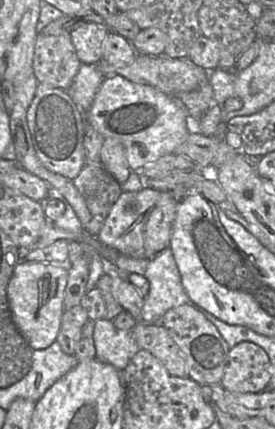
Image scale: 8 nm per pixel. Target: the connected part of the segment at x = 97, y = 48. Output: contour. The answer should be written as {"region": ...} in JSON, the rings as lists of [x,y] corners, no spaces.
{"region":[[[84,23],[69,33],[82,64],[101,62],[102,42],[108,33],[107,27],[95,23]]]}

